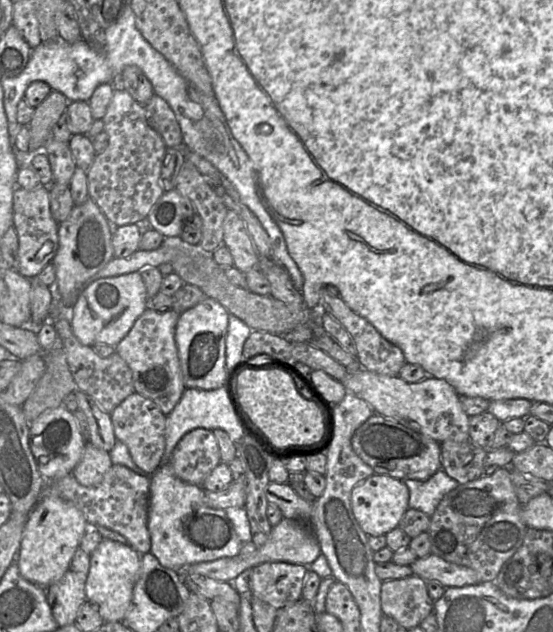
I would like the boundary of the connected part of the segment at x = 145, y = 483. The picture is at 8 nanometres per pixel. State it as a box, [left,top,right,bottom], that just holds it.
[51,464,151,555]

